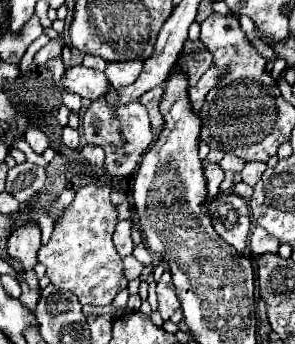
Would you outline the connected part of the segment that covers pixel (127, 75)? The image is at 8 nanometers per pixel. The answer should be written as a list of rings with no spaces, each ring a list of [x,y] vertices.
[[[130,60],[130,62],[108,62],[106,66],[106,78],[110,80],[112,88],[128,86],[132,84],[142,70],[140,60]]]

